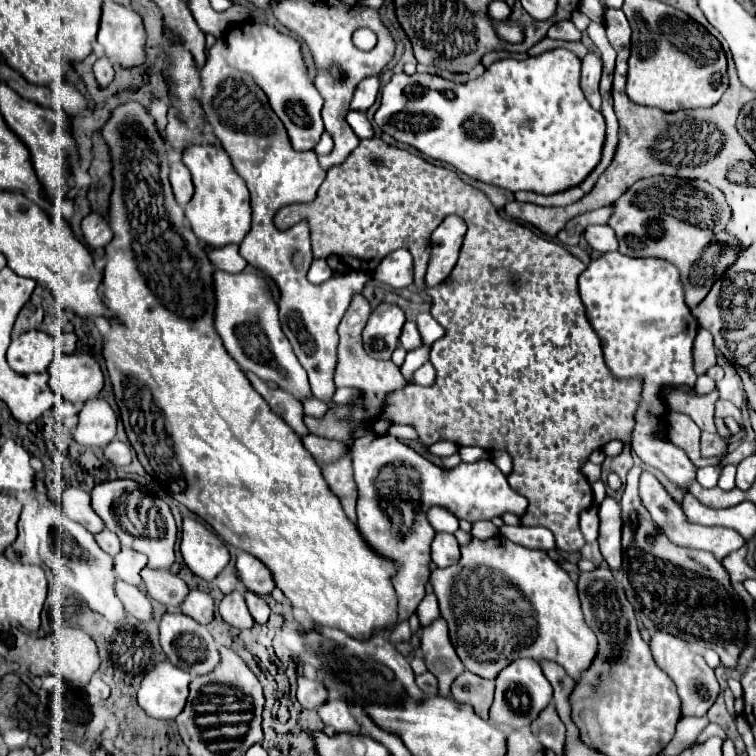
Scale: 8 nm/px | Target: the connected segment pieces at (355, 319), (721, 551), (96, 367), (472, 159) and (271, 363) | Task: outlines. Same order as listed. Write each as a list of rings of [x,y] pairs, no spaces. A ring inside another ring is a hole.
[[[354,298],[348,312],[346,312],[346,316],[342,318],[342,322],[338,326],[340,344],[338,344],[338,366],[336,366],[336,372],[334,372],[334,384],[336,386],[352,386],[352,388],[362,390],[362,396],[356,402],[352,402],[354,412],[356,412],[356,418],[354,418],[356,422],[358,420],[362,420],[362,422],[376,420],[376,416],[382,410],[386,394],[390,394],[390,392],[394,392],[394,390],[398,390],[406,384],[402,372],[392,364],[392,360],[388,360],[388,362],[370,360],[370,356],[364,352],[360,334],[366,326],[370,314],[372,314],[370,302],[366,298]]]
[[[642,472],[642,476],[640,476],[640,498],[642,498],[644,508],[648,508],[652,520],[678,546],[690,546],[690,548],[698,548],[698,550],[708,550],[718,560],[722,560],[724,556],[728,556],[728,552],[738,550],[738,548],[744,546],[744,538],[736,530],[732,530],[732,528],[720,528],[720,526],[690,526],[686,522],[680,506],[668,496],[668,492],[660,486],[660,482],[650,472]]]
[[[58,352],[48,372],[52,390],[76,406],[96,398],[104,386],[100,364],[88,354]]]
[[[558,48],[558,50],[550,50],[550,52],[544,52],[540,56],[534,56],[534,58],[526,58],[526,60],[512,60],[512,58],[506,58],[506,60],[498,60],[494,62],[486,72],[484,76],[476,78],[476,80],[470,80],[466,84],[454,84],[454,82],[448,82],[440,76],[430,76],[430,74],[414,74],[414,76],[408,76],[408,74],[394,74],[392,80],[384,86],[382,90],[382,104],[374,116],[374,122],[378,124],[378,128],[386,134],[390,134],[394,140],[398,142],[404,142],[404,144],[410,144],[412,148],[416,148],[418,152],[434,158],[434,160],[440,160],[440,162],[446,162],[450,166],[454,166],[456,170],[468,174],[470,178],[474,180],[480,180],[484,184],[492,184],[492,186],[498,186],[498,188],[504,188],[504,190],[510,190],[510,192],[518,192],[518,190],[530,190],[530,192],[536,192],[536,194],[556,194],[556,192],[564,192],[572,186],[578,186],[590,172],[592,168],[600,162],[600,156],[602,156],[602,144],[604,144],[604,118],[600,112],[596,112],[588,100],[584,98],[582,90],[580,90],[580,58],[574,56],[572,52],[564,50],[564,48]]]
[[[214,272],[216,286],[216,330],[224,342],[228,354],[240,364],[242,370],[256,374],[266,382],[274,382],[284,392],[296,396],[300,402],[312,396],[308,388],[308,376],[300,366],[294,350],[280,330],[278,306],[270,294],[270,286],[260,274],[240,272],[226,274]]]

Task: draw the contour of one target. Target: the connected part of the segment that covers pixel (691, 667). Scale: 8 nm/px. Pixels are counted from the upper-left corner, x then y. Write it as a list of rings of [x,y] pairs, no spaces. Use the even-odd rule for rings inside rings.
[[[654,632],[652,638],[650,638],[650,650],[652,650],[652,656],[658,664],[660,670],[664,670],[672,682],[676,684],[676,690],[678,690],[678,696],[682,700],[682,718],[686,716],[704,716],[710,706],[714,704],[718,692],[720,692],[720,686],[718,686],[718,680],[714,676],[714,670],[704,662],[704,658],[700,654],[694,654],[688,644],[672,634],[664,634],[664,632]]]

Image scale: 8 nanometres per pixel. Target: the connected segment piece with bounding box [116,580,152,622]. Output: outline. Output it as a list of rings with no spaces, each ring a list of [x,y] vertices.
[[[116,580],[116,594],[120,596],[122,604],[126,606],[126,610],[138,618],[138,620],[150,620],[152,618],[152,606],[150,606],[150,600],[136,588],[136,586],[130,586],[122,580]]]

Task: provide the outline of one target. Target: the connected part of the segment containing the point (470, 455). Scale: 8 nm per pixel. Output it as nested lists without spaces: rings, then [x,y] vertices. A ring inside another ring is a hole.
[[[464,446],[464,448],[460,448],[458,454],[460,454],[462,462],[478,462],[482,458],[488,458],[488,452],[478,446]]]

